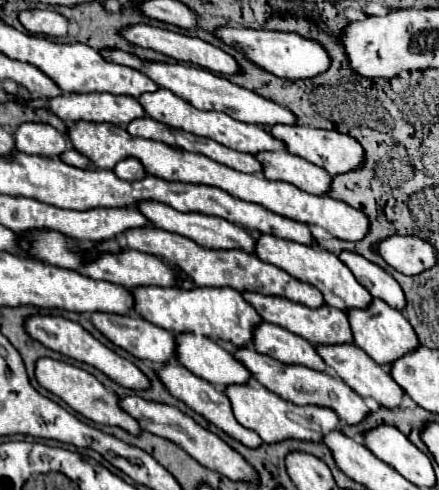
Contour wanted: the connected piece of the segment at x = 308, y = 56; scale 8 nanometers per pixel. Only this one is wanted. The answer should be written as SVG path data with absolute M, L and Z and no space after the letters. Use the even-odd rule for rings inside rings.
M222 26L216 30L216 36L228 46L246 54L260 68L288 80L296 78L314 78L330 68L330 56L322 44L312 38L294 34L294 32L272 32L272 30L246 30L242 26Z

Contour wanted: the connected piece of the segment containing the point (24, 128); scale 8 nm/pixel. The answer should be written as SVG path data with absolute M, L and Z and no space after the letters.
M22 124L14 134L16 150L24 154L36 154L46 158L56 158L68 150L62 132L48 124Z

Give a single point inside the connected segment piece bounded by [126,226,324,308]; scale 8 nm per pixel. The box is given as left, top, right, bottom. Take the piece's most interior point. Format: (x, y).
(235, 269)

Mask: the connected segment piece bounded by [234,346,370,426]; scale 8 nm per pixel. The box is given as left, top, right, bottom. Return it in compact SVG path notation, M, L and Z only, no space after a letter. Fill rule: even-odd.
M240 348L236 354L234 354L252 374L252 378L256 378L260 384L264 384L270 392L278 394L280 398L292 402L292 404L298 404L298 406L322 406L322 408L330 408L334 410L348 426L356 426L360 424L368 414L370 414L370 408L368 404L364 402L362 396L358 396L346 382L342 382L340 378L336 378L334 374L328 374L328 372L316 372L316 370L310 370L306 366L282 366L282 362L266 356L266 354L258 354L254 348Z

